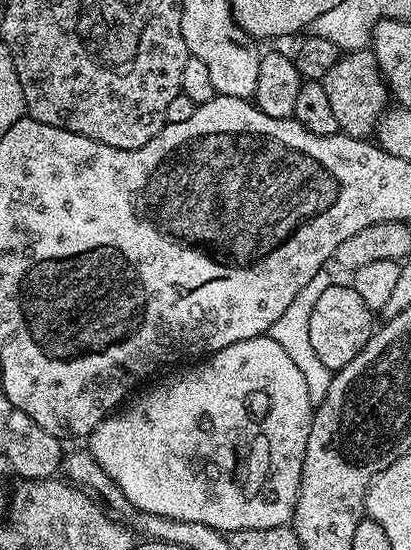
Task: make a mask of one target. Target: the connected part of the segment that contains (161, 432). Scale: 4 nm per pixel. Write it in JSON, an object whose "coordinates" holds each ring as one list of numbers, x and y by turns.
{"coordinates":[[263,336,228,344,228,348,220,348,205,360,183,365,167,374,170,374,167,378,159,377,159,382,155,386,147,385,147,390,139,398,131,397,125,405,113,411,109,418,104,419,88,435,88,449,96,464,100,464,104,472,108,472,108,476,117,484,120,492,124,492,126,499,137,510,149,514,168,516,172,520,192,520,196,524,208,524,212,529,223,532,287,525,294,513,294,501,298,498,302,475,302,448,308,446,308,432,316,409,312,400,308,400,308,384,304,381,304,372,296,369,296,364,292,364,288,352,284,352,284,348,276,344,276,340]]}

